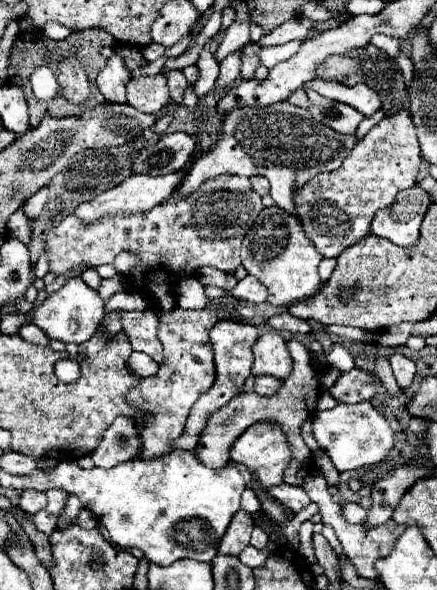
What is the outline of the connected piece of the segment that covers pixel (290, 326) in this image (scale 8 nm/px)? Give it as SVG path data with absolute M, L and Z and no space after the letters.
M287 312L269 318L267 324L269 324L273 330L277 330L277 332L293 332L293 334L309 334L309 332L311 332L311 326L309 326L307 320L295 318L295 316L287 314Z

